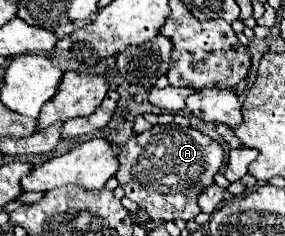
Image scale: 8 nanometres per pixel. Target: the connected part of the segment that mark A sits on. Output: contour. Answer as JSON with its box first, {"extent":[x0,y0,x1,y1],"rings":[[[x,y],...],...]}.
{"extent":[116,124,224,220],"rings":[[[168,124],[168,126],[152,126],[148,132],[138,134],[122,146],[120,152],[120,170],[116,174],[120,186],[124,188],[126,196],[134,200],[140,208],[144,208],[152,220],[192,220],[198,216],[200,206],[198,206],[198,196],[214,184],[214,174],[220,172],[224,162],[224,148],[220,142],[212,140],[210,136],[194,130],[194,128],[182,128],[178,124]]]}

